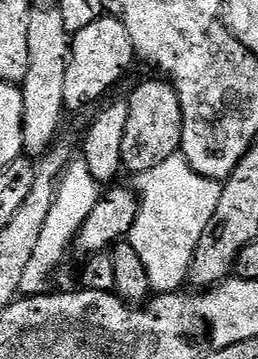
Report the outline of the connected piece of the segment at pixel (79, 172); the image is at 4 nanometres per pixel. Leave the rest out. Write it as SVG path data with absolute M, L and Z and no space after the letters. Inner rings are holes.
M76 158L68 165L60 178L60 186L56 189L56 201L50 206L50 215L42 226L42 234L38 234L38 246L34 246L34 258L30 258L26 266L26 274L22 274L20 290L24 296L38 296L45 291L48 279L56 272L60 264L60 240L75 237L86 218L94 210L98 199L98 185L90 174L90 166L86 166L83 158Z

